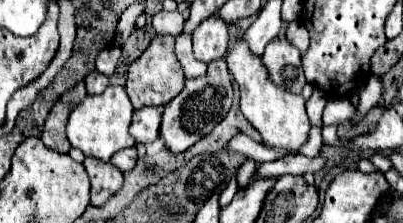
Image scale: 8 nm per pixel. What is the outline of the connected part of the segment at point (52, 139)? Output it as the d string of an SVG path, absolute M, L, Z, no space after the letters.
M77 83L75 87L71 87L69 91L65 91L61 95L61 99L55 103L55 107L51 109L47 121L45 121L45 127L43 127L43 135L41 135L41 141L53 149L53 151L59 151L59 153L69 153L71 145L69 145L69 139L67 139L67 133L65 133L65 127L67 127L67 119L69 119L69 113L71 109L81 103L83 99L87 97L87 91L85 91L85 83Z

